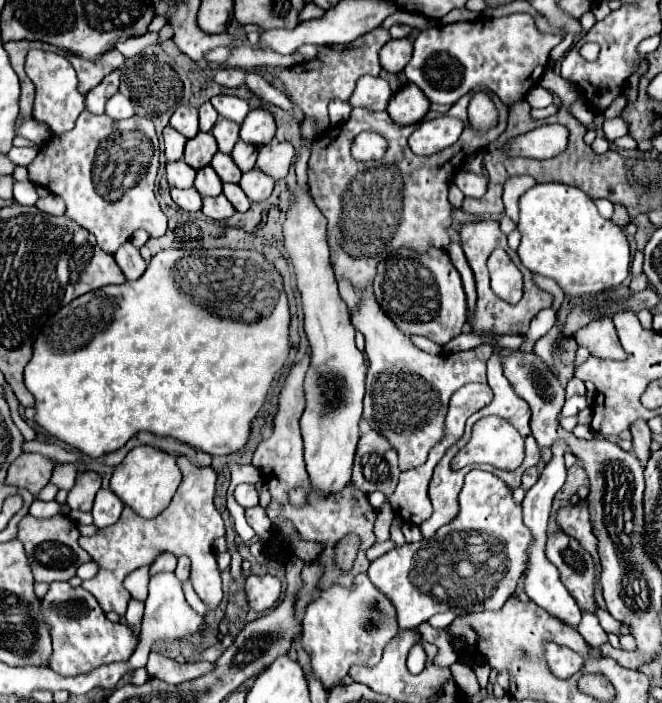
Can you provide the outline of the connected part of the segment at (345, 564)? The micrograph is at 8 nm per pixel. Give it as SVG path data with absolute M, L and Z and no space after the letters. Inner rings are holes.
M348 534L344 536L336 546L334 546L334 562L342 572L352 570L352 564L356 560L360 548L360 538L356 534Z

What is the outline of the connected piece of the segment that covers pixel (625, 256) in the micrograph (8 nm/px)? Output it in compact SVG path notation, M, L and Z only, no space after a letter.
M536 184L520 198L520 220L518 230L522 236L518 256L522 264L540 274L554 278L566 296L584 296L584 294L598 294L602 290L614 288L624 282L630 274L630 248L622 228L612 224L610 220L598 214L592 198L584 194L580 188L568 184Z

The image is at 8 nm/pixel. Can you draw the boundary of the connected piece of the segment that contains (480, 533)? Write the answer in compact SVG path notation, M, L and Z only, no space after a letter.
M470 470L460 492L460 514L452 524L442 526L428 542L392 548L370 564L368 576L394 604L398 626L412 630L448 608L464 614L504 606L524 574L530 540L532 534L522 524L522 508L514 504L512 490L490 472Z

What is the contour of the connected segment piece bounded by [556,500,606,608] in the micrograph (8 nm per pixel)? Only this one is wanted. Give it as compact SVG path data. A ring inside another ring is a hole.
M580 500L574 506L560 508L556 512L556 522L560 530L572 538L576 538L584 550L588 550L596 562L596 592L594 598L600 608L606 608L604 598L602 598L602 586L600 586L600 558L598 558L598 540L592 534L592 524L590 524L590 512L588 512L588 502Z

